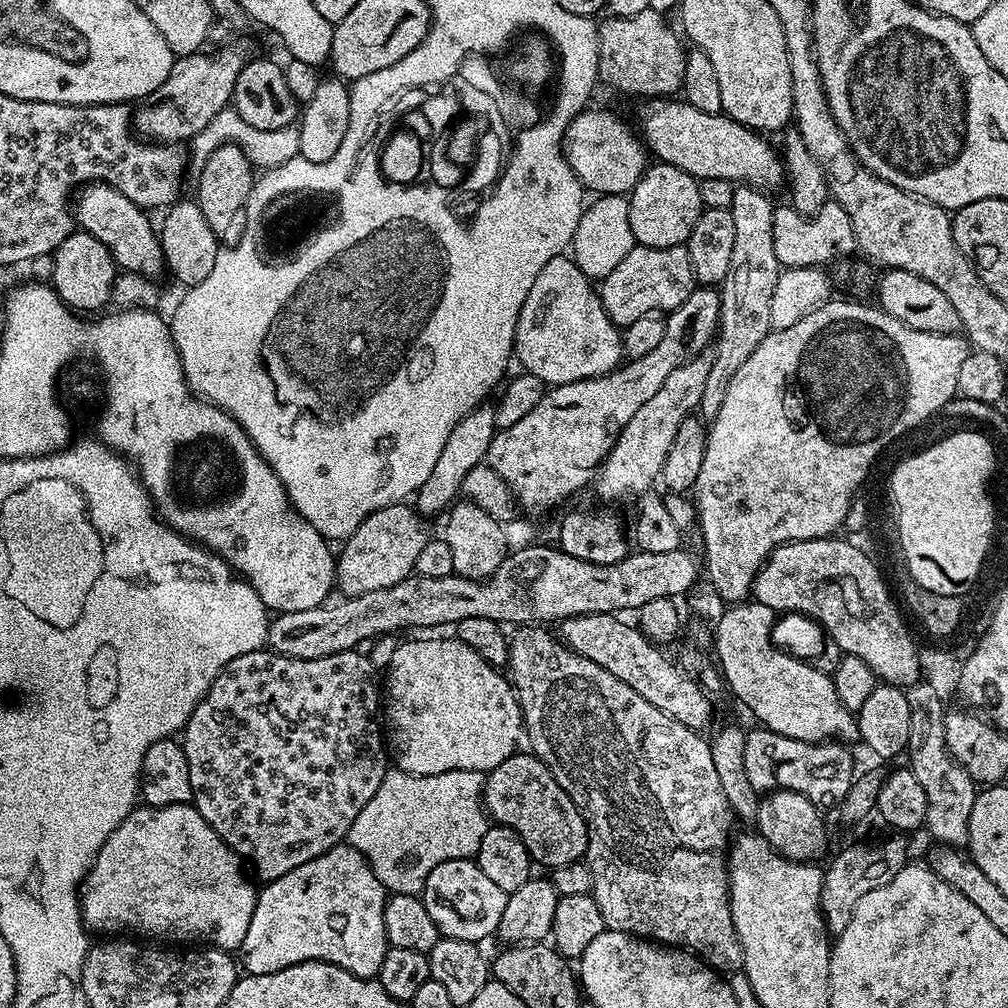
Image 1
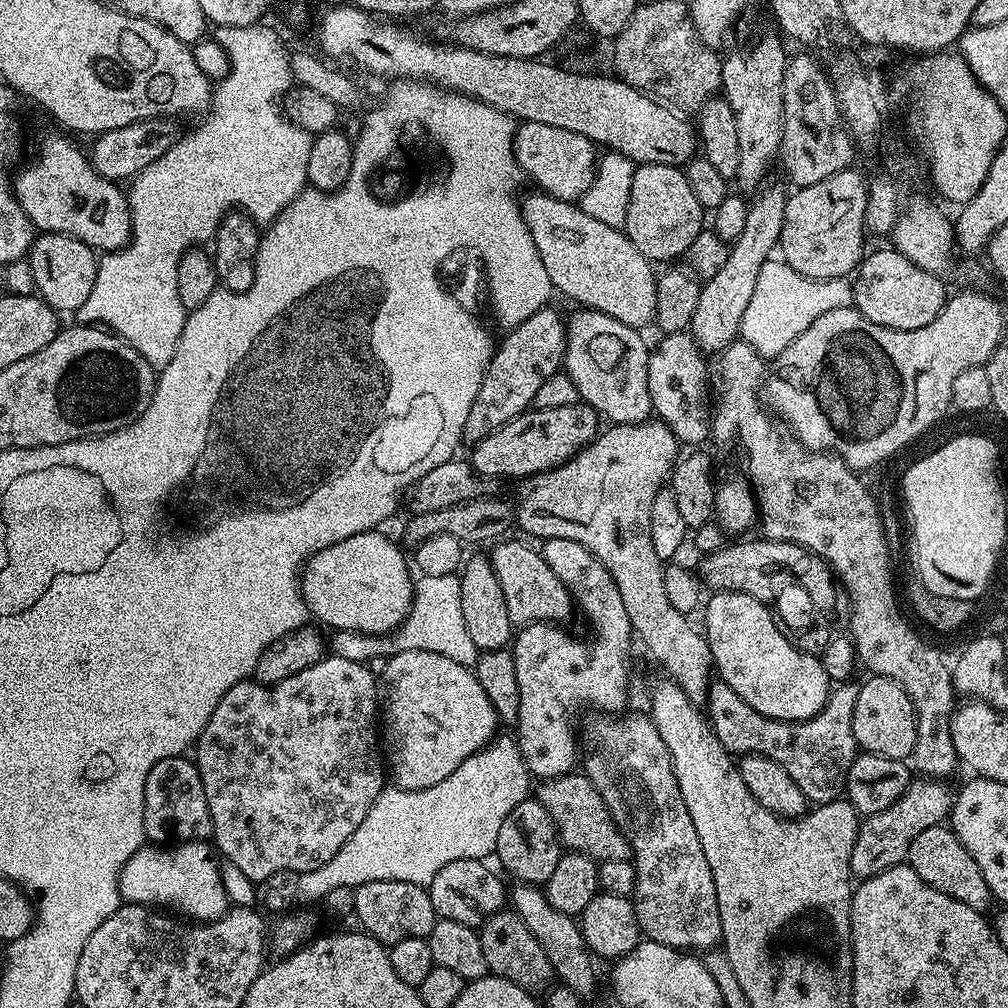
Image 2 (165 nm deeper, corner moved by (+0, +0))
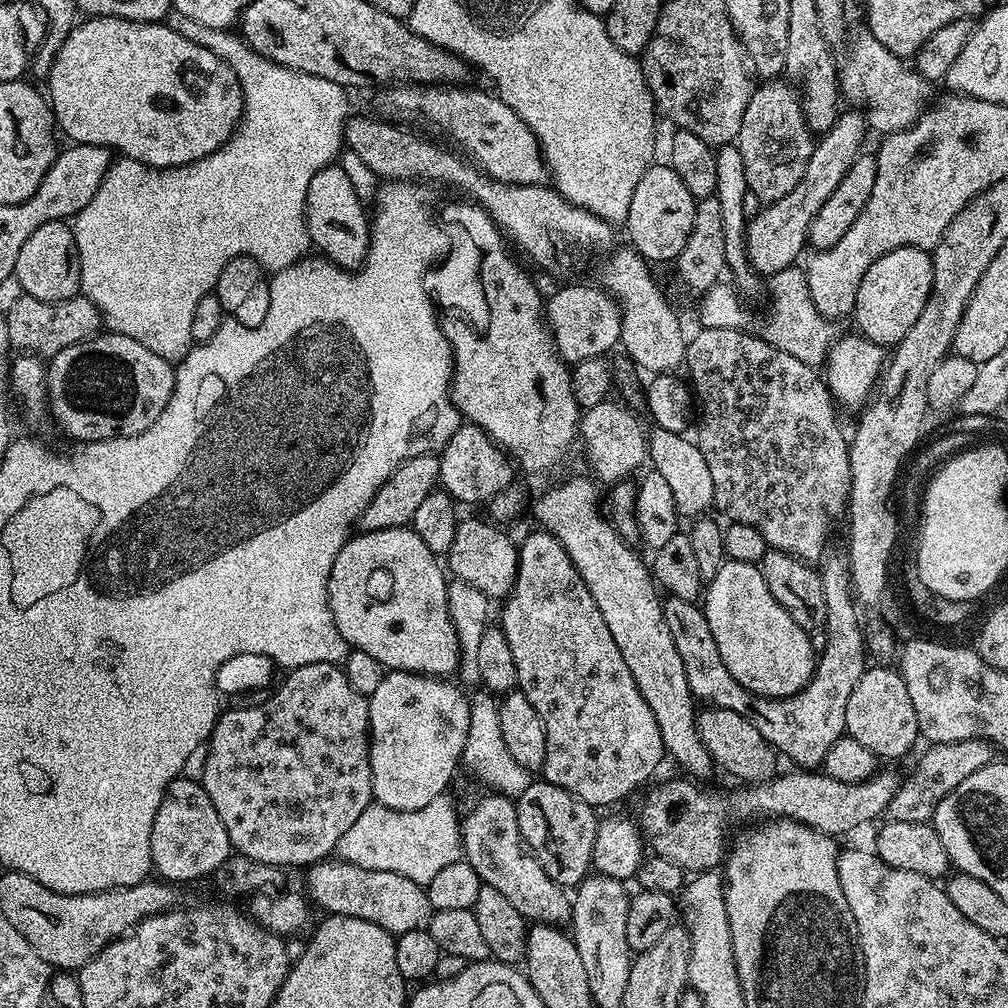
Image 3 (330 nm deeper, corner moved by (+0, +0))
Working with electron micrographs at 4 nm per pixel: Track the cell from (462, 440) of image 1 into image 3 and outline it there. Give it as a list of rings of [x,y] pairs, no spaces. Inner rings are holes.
[[[568,284],[546,300],[546,320],[556,344],[556,355],[569,366],[595,356],[607,357],[607,352],[620,344],[620,305],[603,287],[595,287]]]

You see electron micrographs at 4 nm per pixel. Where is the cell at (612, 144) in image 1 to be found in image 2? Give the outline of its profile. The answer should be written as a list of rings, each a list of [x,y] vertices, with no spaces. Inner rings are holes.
[[[523,121],[516,129],[514,141],[516,161],[521,173],[533,180],[535,187],[548,196],[559,200],[571,200],[578,202],[590,190],[590,186],[596,177],[598,163],[598,148],[591,140],[587,140],[582,134],[574,134],[574,130],[562,130],[562,126],[546,126],[543,122]]]

